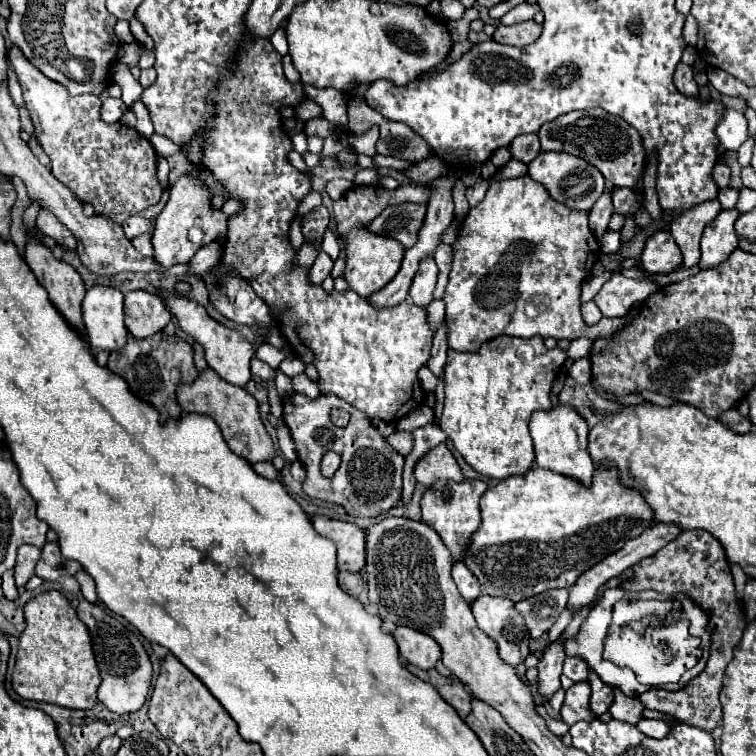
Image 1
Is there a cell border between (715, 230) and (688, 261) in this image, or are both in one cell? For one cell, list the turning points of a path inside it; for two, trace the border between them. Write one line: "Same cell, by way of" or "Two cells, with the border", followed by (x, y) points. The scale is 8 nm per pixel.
Two cells, with the border (698, 264), (700, 260), (700, 241), (704, 227), (710, 221), (719, 217), (723, 210)

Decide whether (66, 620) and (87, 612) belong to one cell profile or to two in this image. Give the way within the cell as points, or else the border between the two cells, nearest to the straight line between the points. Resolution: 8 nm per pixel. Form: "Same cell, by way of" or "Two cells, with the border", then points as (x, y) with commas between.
Two cells, with the border (75, 608), (78, 619), (88, 628), (96, 663), (98, 664), (101, 685), (98, 687), (97, 694)

